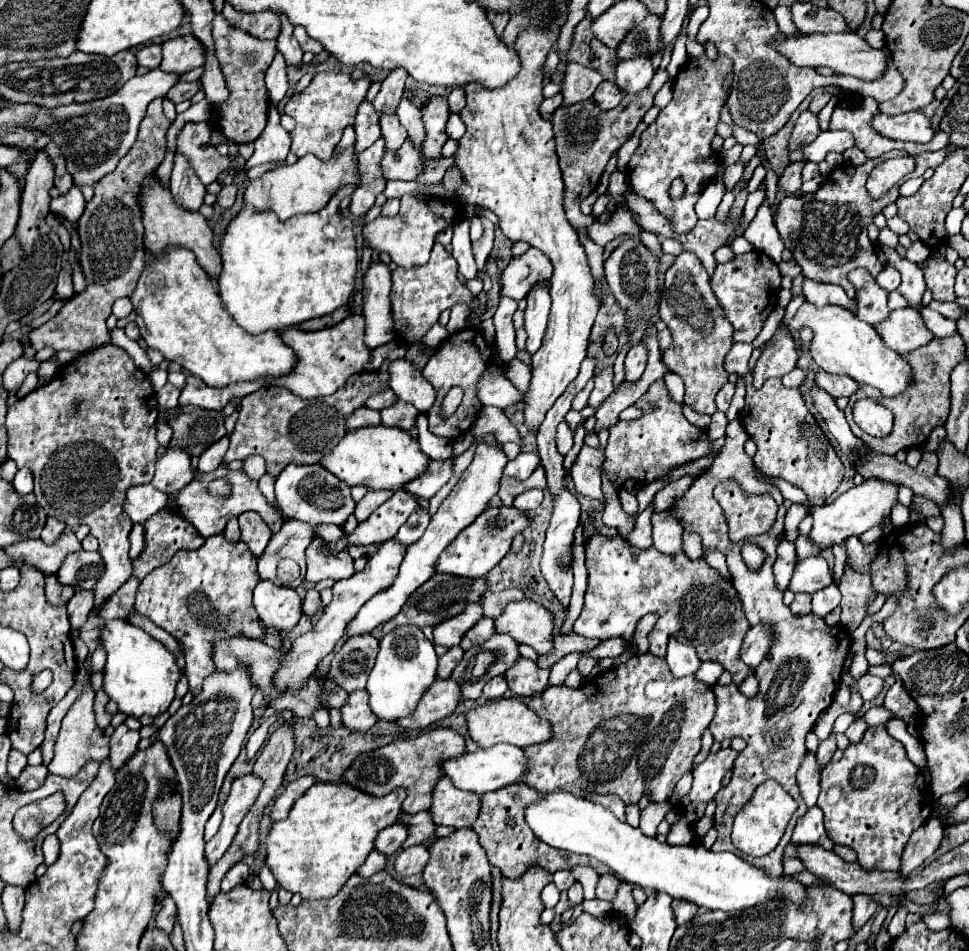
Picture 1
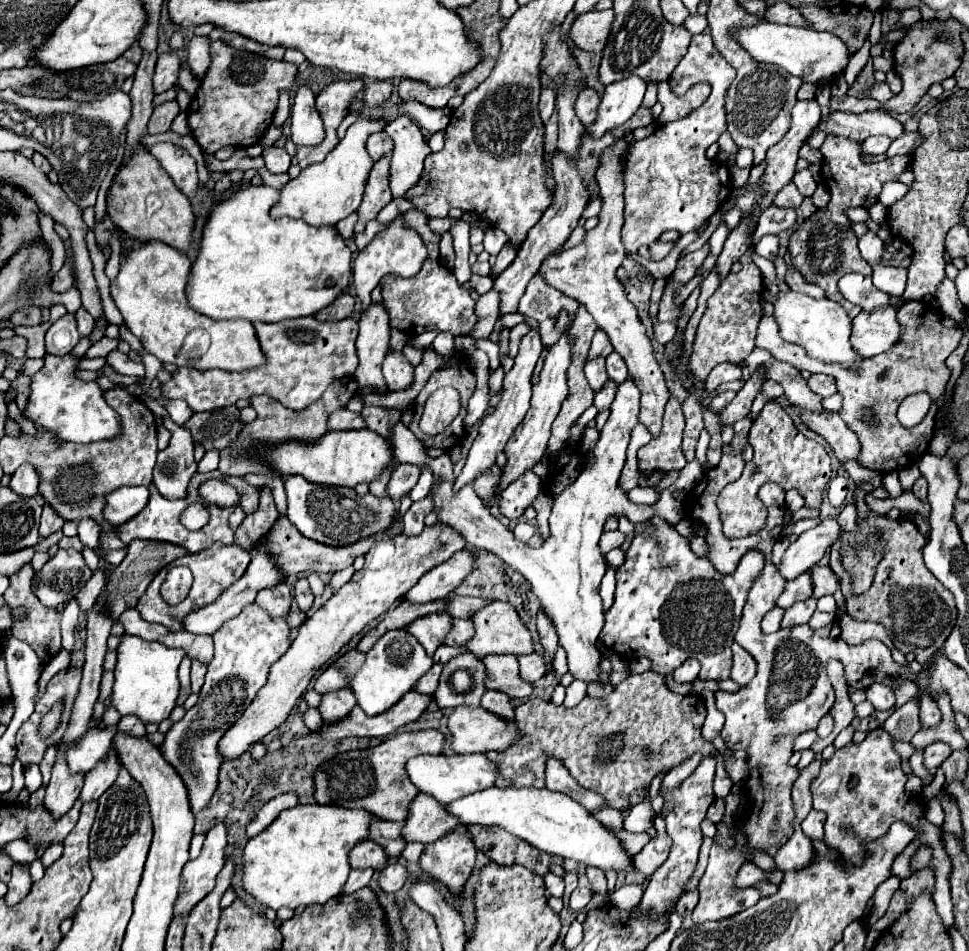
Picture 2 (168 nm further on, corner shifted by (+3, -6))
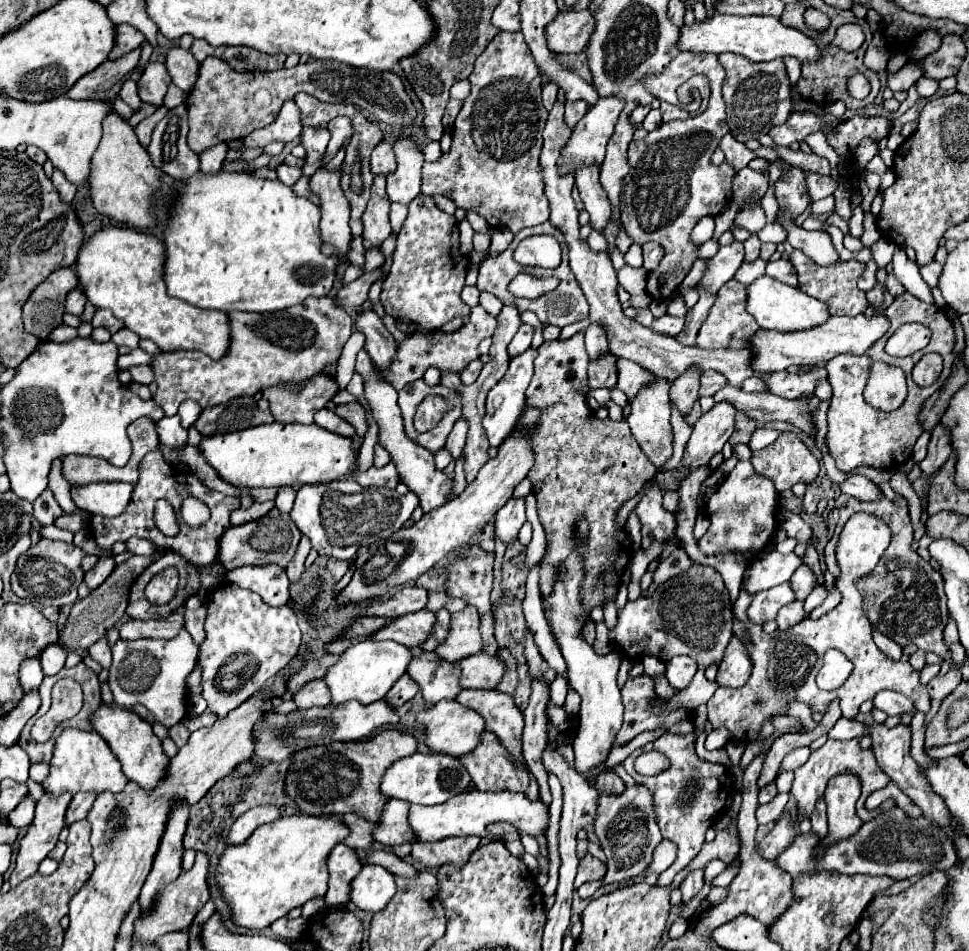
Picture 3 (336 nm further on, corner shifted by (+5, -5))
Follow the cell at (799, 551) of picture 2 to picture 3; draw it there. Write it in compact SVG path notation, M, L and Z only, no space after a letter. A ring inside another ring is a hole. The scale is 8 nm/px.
M778 551L762 553L750 567L746 577L742 579L742 587L746 593L756 595L760 591L772 589L776 585L788 583L796 567L802 565L802 559L796 557L796 553L782 555Z

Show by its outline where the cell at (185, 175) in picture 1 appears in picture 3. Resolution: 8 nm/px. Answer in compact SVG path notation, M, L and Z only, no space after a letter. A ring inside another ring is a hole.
M186 105L168 109L152 131L148 155L152 163L174 179L186 179L200 169L198 155L190 151L188 143L188 111Z

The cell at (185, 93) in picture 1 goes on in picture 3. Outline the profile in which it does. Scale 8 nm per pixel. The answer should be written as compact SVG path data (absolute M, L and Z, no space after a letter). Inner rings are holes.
M158 107L150 117L146 117L144 121L140 121L136 127L134 127L134 133L136 133L136 137L138 137L138 141L140 141L140 145L142 147L148 147L148 143L150 143L150 135L152 135L152 129L156 127L156 123L166 115L166 107Z

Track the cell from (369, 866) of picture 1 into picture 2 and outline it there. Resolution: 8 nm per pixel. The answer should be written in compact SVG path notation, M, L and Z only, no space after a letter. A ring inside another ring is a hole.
M352 870L352 872L350 872L348 882L346 882L346 884L344 884L344 888L342 888L342 892L350 894L350 892L356 892L356 890L360 890L360 888L368 886L368 882L370 882L370 878L372 878L372 874L374 874L374 870Z

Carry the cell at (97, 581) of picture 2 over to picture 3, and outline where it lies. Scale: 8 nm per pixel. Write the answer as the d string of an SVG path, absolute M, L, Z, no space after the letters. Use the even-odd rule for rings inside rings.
M106 555L106 557L100 557L98 559L98 563L84 575L84 581L86 581L86 585L92 589L92 587L96 587L96 585L100 585L100 583L104 583L104 579L112 573L112 569L116 567L116 563L114 563L114 555Z

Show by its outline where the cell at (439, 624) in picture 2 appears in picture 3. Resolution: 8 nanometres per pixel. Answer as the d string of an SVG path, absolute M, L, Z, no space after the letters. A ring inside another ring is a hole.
M422 609L416 613L408 613L400 619L392 619L388 625L384 625L382 629L378 629L372 639L374 641L396 641L400 645L406 647L418 647L426 637L428 631L432 629L432 623L436 621L434 613Z

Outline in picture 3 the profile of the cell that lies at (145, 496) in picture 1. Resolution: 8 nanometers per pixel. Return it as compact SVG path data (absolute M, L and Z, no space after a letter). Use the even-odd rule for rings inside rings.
M100 481L100 483L72 487L70 493L78 509L96 513L96 515L104 515L104 517L116 517L128 505L132 489L134 487L130 483Z

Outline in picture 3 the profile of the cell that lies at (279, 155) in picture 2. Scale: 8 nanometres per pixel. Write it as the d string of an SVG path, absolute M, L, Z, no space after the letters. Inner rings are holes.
M280 165L278 167L278 179L288 187L292 187L300 177L302 177L302 169L300 167L288 167L288 165Z

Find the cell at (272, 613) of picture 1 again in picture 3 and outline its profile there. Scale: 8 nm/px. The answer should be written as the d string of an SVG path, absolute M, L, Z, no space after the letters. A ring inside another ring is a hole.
M276 563L264 567L240 567L226 573L226 579L228 583L258 593L262 601L272 607L282 607L290 599L286 569Z

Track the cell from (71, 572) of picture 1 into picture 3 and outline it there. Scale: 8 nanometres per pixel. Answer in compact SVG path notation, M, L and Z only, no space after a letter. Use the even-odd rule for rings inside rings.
M42 537L36 545L18 557L16 569L12 573L12 591L22 599L30 599L40 605L72 605L78 599L76 589L84 581L84 573L80 569L82 557L84 551L80 547Z

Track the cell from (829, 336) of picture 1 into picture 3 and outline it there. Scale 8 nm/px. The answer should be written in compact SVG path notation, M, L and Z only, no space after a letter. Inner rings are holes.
M762 275L754 283L748 285L746 311L756 319L756 323L762 329L776 329L776 331L798 331L798 329L816 327L830 317L828 307L824 307L824 303L808 297L798 287L790 287L768 275Z

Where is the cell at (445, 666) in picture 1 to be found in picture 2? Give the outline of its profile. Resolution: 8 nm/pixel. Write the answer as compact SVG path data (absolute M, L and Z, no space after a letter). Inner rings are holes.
M434 664L430 668L430 672L426 672L426 676L422 676L422 680L418 680L418 684L414 686L414 690L422 692L422 694L434 694L438 688L438 678L442 674L442 664Z

